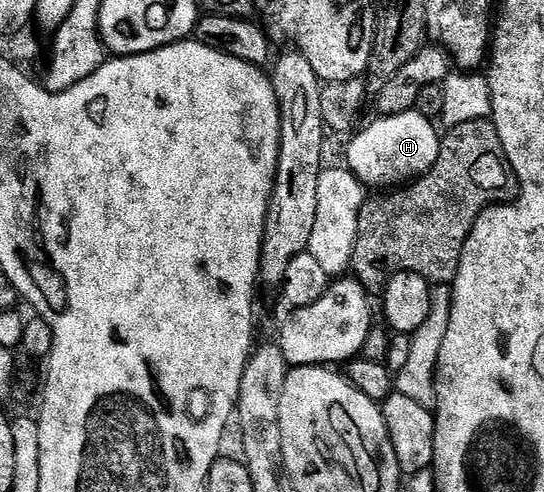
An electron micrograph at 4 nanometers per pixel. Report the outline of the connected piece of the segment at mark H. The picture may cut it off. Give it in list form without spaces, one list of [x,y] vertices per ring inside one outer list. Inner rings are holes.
[[[417,109],[400,111],[398,115],[381,115],[374,123],[369,123],[349,143],[345,155],[349,158],[347,167],[364,184],[366,188],[381,187],[377,189],[393,189],[398,185],[408,184],[410,181],[426,175],[435,165],[441,152],[442,136],[437,135],[433,123],[425,115],[420,115]]]

